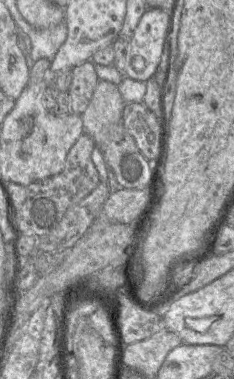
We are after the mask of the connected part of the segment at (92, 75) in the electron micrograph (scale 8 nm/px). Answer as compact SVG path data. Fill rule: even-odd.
M86 61L72 69L72 82L68 90L70 113L82 115L99 81L94 62Z

